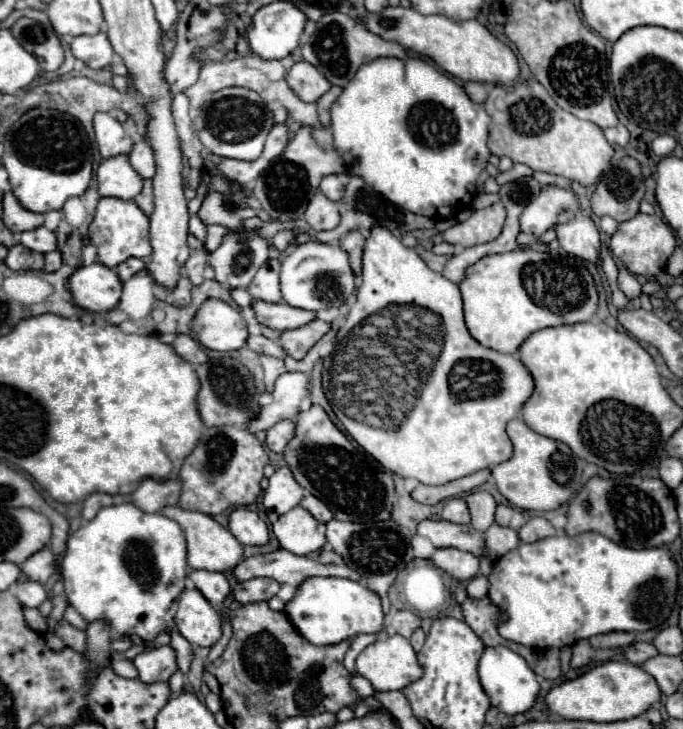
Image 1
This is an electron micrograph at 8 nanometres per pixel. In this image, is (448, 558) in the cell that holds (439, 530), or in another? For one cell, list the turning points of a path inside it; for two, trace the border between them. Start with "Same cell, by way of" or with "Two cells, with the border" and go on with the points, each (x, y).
Two cells, with the border (435, 548), (451, 547), (461, 549), (462, 551), (469, 551), (481, 559)

